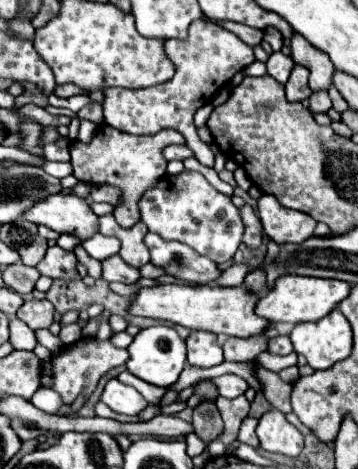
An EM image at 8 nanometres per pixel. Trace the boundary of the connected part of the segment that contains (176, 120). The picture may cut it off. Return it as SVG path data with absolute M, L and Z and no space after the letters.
M196 19L188 29L186 39L168 39L164 41L166 57L174 63L174 77L166 83L152 85L146 89L102 89L104 93L104 121L124 133L130 135L154 135L160 129L176 129L184 135L186 145L194 151L196 159L204 167L214 167L214 153L206 143L202 143L196 135L196 125L192 121L194 113L212 101L220 89L224 89L230 79L254 63L252 47L240 41L234 33L224 27L208 21Z

